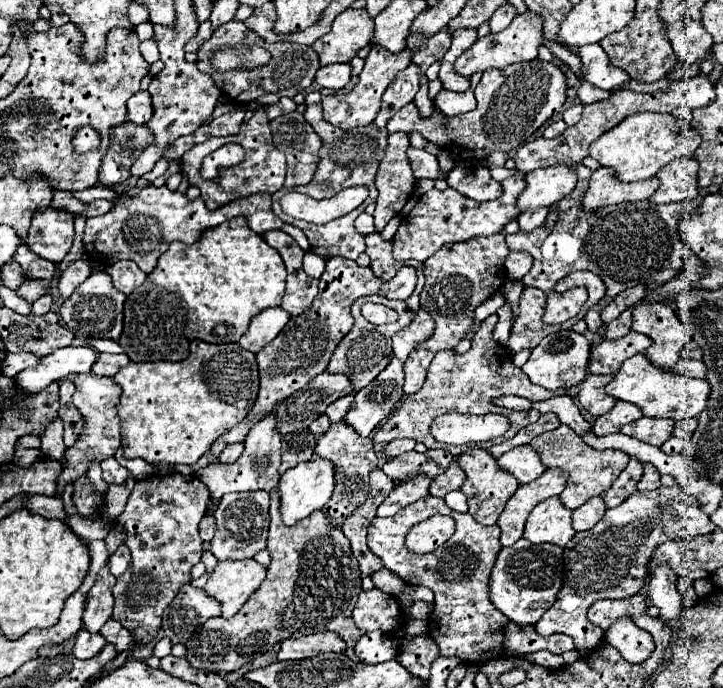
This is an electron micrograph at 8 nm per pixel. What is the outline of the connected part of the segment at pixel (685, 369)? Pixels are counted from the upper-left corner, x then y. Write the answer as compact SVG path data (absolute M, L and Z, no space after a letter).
M680 359L676 365L676 371L686 375L686 377L696 377L696 379L704 379L706 377L706 367L702 361L694 361L694 359Z

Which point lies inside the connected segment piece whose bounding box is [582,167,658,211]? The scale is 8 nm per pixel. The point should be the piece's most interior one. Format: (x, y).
(604, 189)

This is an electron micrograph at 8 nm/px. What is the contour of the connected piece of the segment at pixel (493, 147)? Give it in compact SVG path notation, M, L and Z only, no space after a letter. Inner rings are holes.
M540 59L516 63L506 69L486 69L474 91L478 101L474 111L456 117L434 111L428 119L420 119L414 103L408 103L388 121L388 131L418 131L426 141L446 149L450 155L456 155L456 159L482 161L494 151L514 153L534 131L562 111L566 91L566 75L560 71L560 67Z

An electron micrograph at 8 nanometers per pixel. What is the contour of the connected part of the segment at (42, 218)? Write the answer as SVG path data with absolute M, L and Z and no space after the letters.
M48 207L32 217L32 227L28 231L28 247L42 259L60 263L74 239L74 215L68 211L58 211Z

